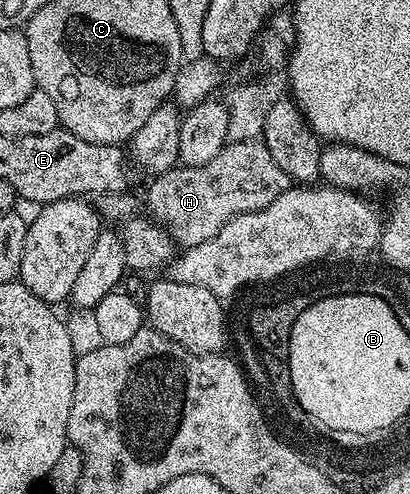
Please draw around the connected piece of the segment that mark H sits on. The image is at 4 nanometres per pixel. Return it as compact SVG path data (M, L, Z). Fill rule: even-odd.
M259 138L228 142L221 154L205 162L205 166L176 166L154 177L150 183L151 189L145 193L150 219L166 229L180 249L192 248L213 238L234 216L269 206L293 184L285 170L273 162L273 154L269 154Z

